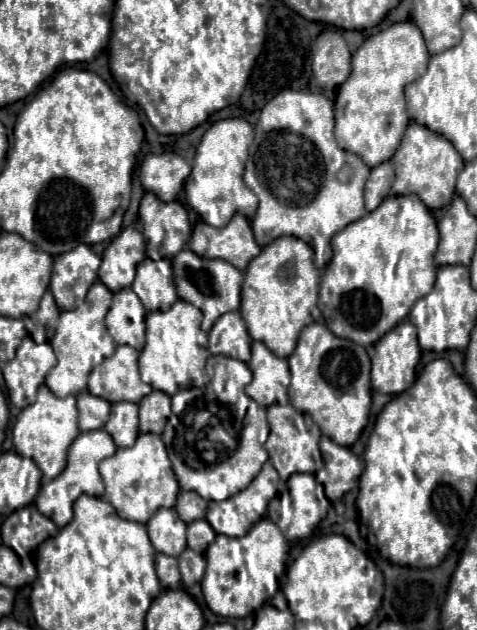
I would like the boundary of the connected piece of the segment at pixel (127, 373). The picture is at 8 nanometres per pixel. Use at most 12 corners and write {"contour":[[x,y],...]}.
{"contour":[[119,345],[89,375],[89,393],[139,403],[153,389],[139,351]]}

